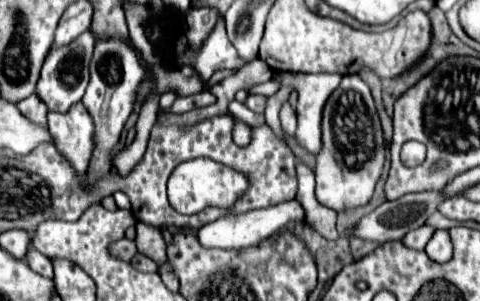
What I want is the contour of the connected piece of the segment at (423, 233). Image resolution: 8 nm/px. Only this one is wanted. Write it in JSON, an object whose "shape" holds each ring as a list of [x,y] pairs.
{"shape":[[[424,224],[422,228],[416,228],[416,230],[410,230],[406,236],[404,236],[404,244],[414,248],[414,250],[424,250],[426,242],[432,238],[432,234],[436,232],[434,226],[428,226]]]}

